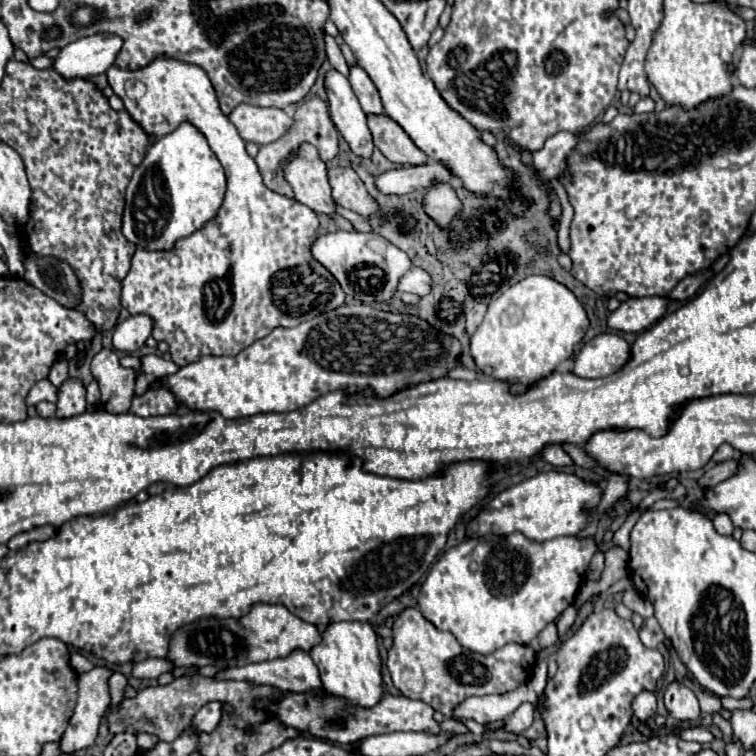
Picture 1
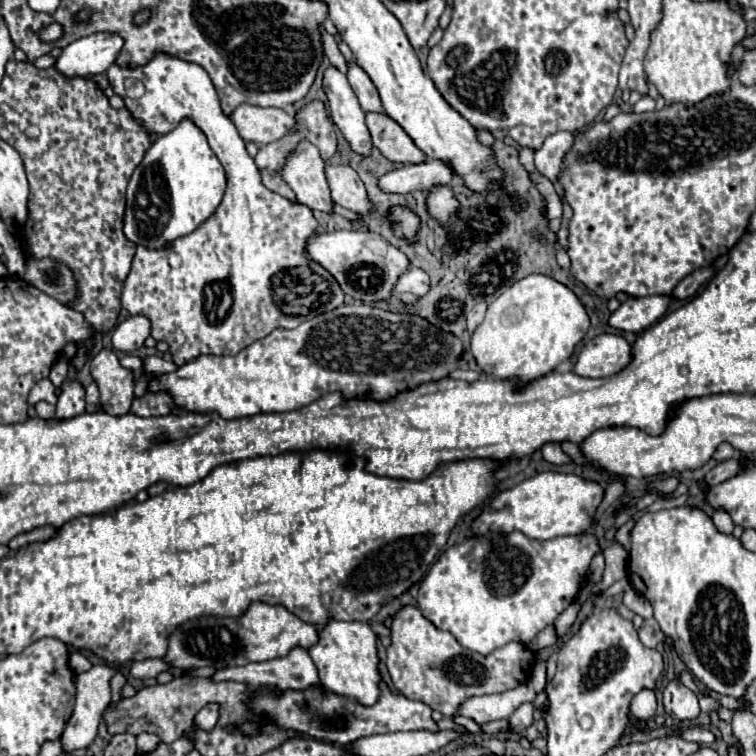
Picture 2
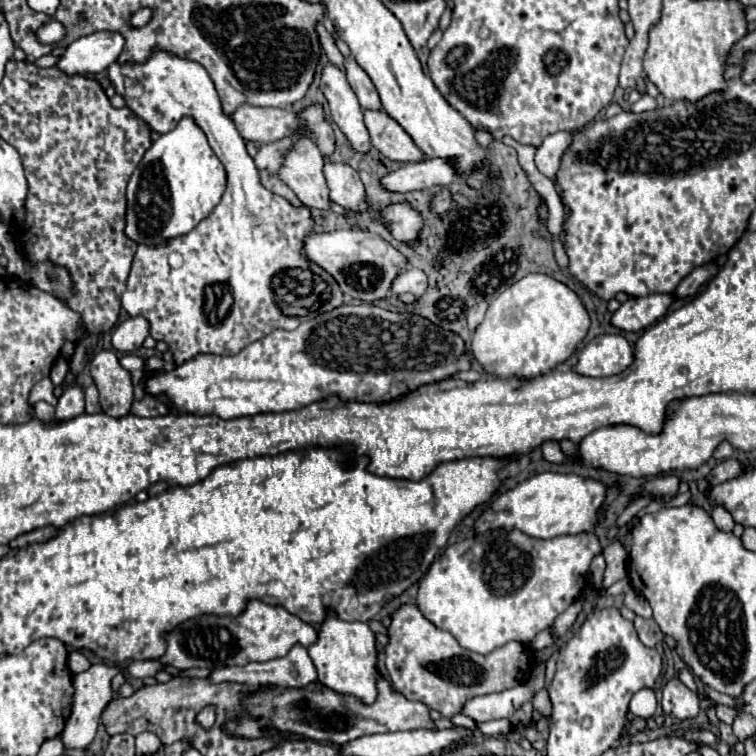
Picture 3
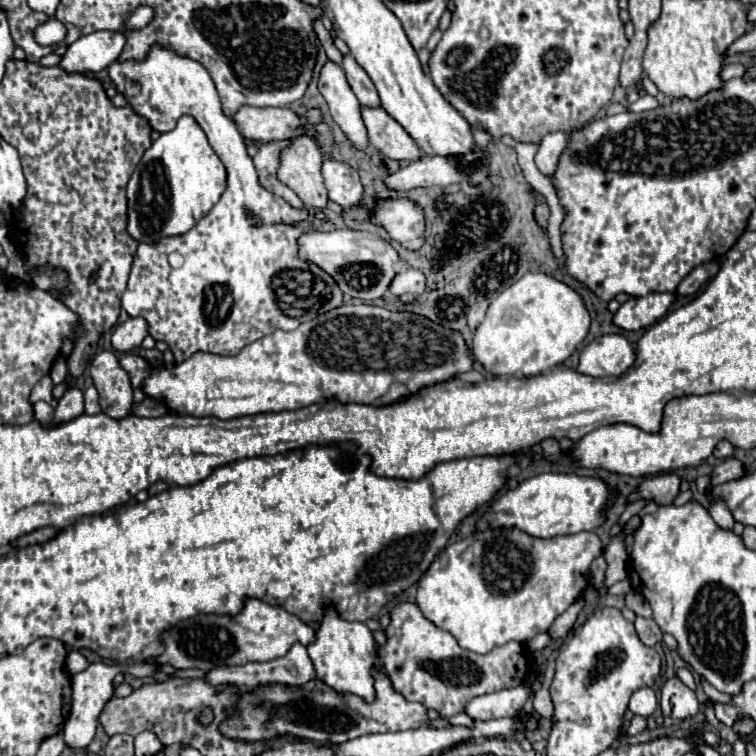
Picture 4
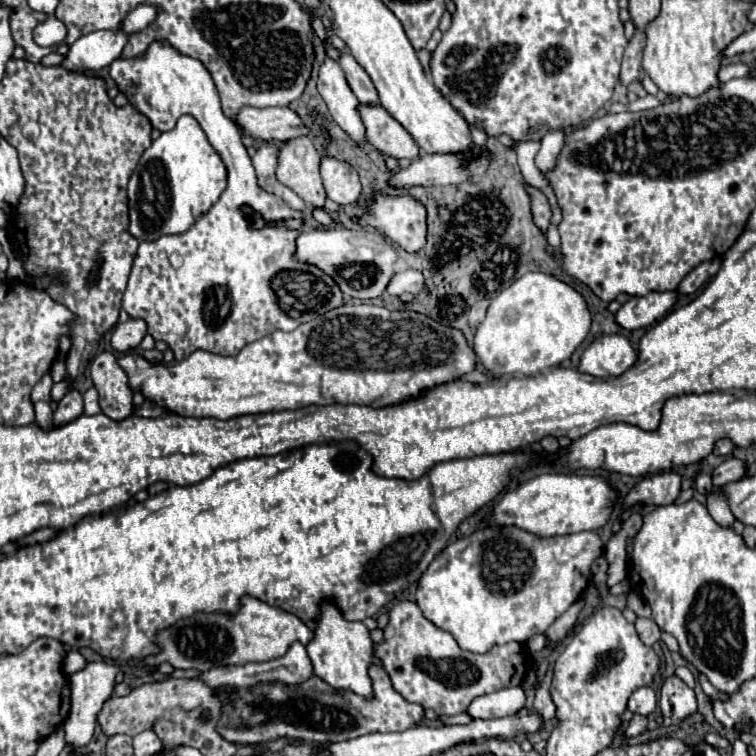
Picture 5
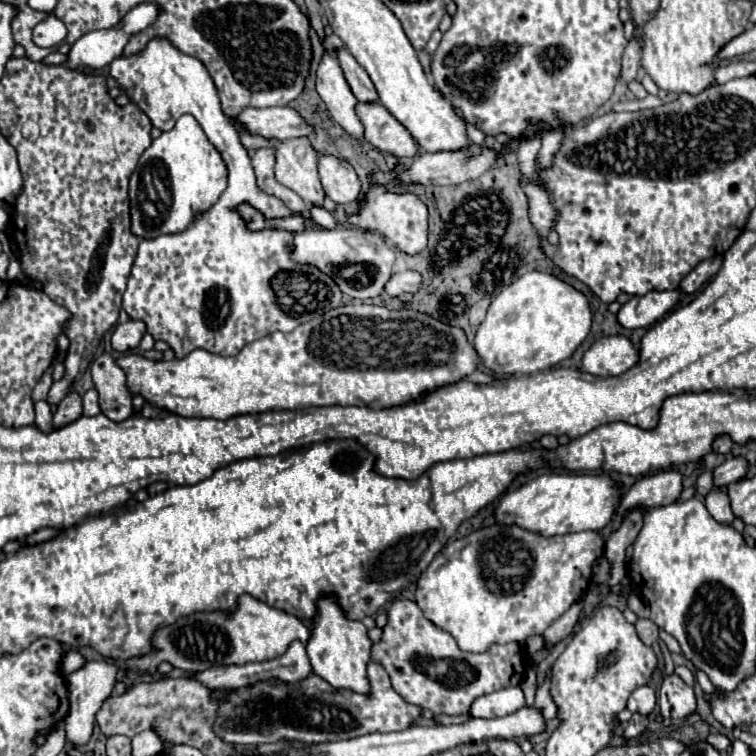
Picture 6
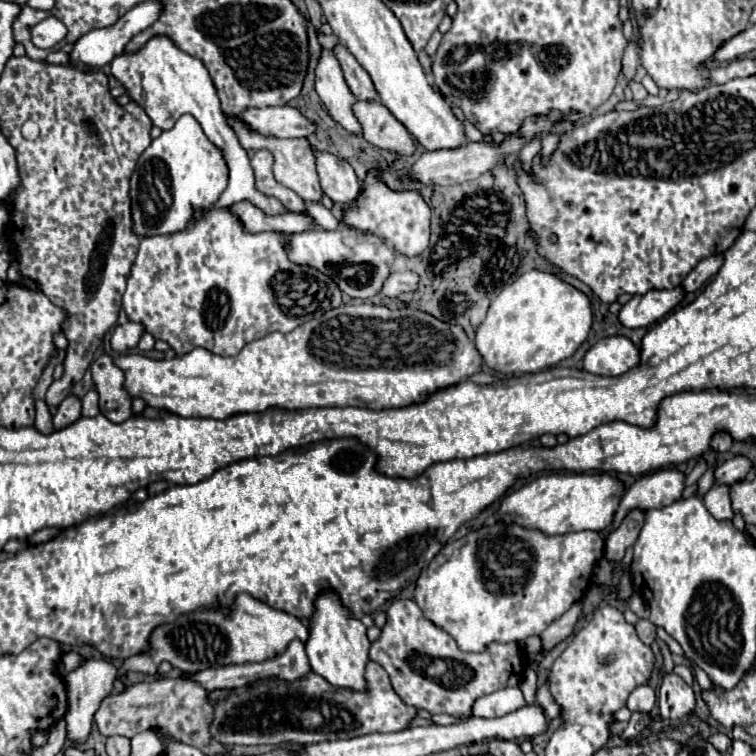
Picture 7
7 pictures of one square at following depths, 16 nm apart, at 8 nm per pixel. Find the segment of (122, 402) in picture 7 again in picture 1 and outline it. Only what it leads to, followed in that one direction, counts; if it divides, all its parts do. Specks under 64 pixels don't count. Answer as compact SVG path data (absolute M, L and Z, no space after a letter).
M102 348L92 358L92 374L100 384L102 406L106 412L126 412L134 396L136 370L122 368L114 350Z

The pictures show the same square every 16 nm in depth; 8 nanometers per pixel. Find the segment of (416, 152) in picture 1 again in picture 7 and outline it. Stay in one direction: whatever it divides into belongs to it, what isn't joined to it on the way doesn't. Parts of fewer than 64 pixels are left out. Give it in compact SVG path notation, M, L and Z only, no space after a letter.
M358 100L354 104L354 112L364 128L364 140L376 148L388 150L396 156L412 156L416 152L410 132L388 112L388 108L384 108L382 102Z

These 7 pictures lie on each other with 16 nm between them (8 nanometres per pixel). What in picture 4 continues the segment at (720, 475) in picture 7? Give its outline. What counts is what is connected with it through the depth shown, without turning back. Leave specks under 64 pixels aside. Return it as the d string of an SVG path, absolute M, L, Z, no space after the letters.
M728 458L724 462L720 462L712 472L710 472L710 482L712 486L718 486L718 484L724 484L728 480L734 480L738 476L744 474L744 468L742 468L742 462L736 460L736 458Z

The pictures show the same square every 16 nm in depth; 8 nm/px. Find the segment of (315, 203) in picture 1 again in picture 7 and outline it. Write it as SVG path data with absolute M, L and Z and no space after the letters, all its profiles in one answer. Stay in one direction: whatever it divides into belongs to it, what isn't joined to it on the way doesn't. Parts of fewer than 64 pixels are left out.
M228 118L230 124L234 126L240 144L246 150L260 150L260 148L268 148L274 154L274 176L280 184L284 184L286 188L294 190L304 202L322 202L322 186L320 186L320 178L316 172L316 154L312 150L312 144L308 138L290 138L290 140L276 140L276 138L266 138L260 136L256 132L250 132L238 118Z

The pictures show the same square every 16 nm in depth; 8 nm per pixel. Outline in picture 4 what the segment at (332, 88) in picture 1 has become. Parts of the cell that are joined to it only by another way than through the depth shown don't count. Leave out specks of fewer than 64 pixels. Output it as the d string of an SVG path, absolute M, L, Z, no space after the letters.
M328 62L320 72L320 84L318 90L328 102L332 120L342 128L342 132L348 136L348 140L354 144L356 150L366 150L368 144L368 132L364 128L360 102L356 100L356 94L352 92L344 72L334 62Z

